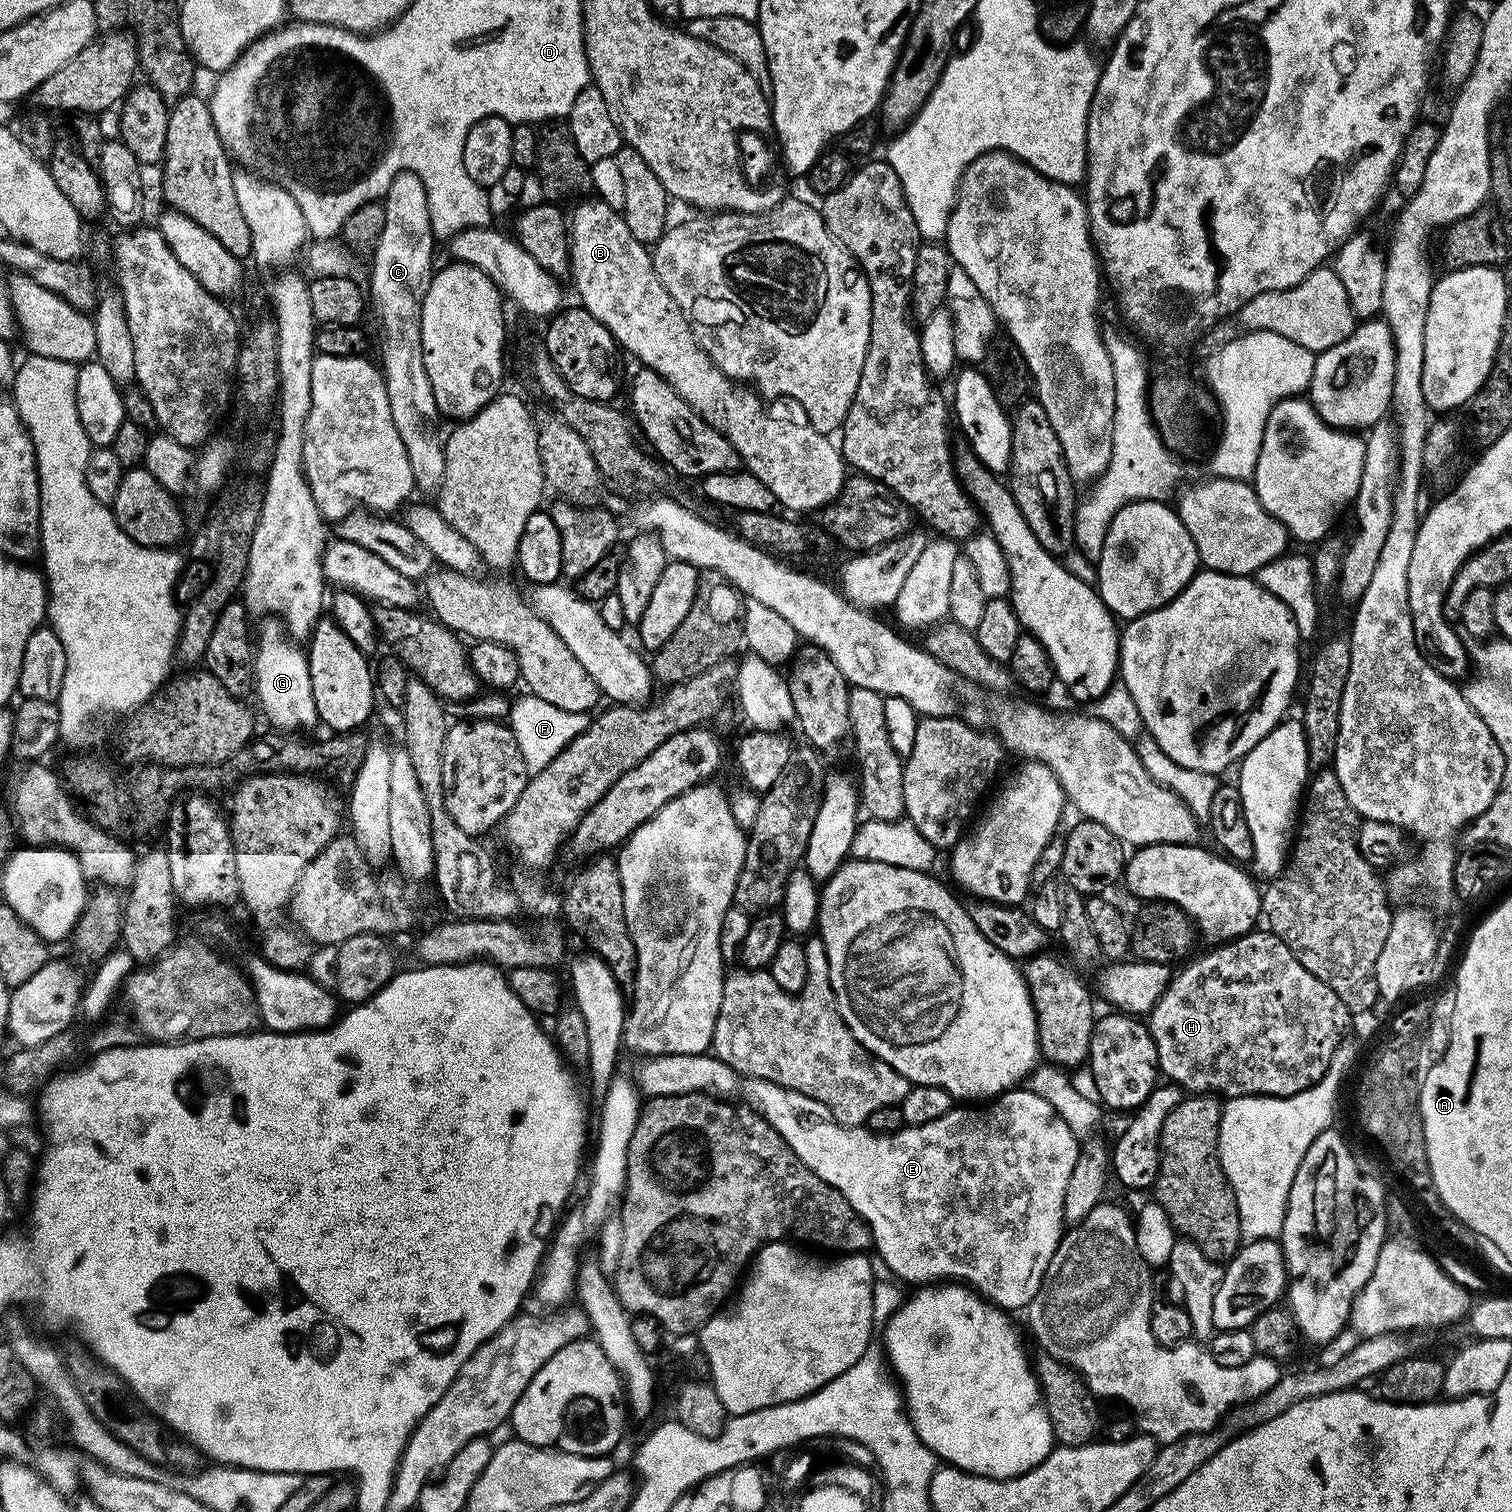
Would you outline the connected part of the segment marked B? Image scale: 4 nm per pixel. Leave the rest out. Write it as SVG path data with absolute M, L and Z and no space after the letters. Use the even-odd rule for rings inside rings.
M584 198L581 199L580 205L572 212L572 220L570 216L570 223L568 224L568 235L570 237L568 241L568 262L570 265L570 281L576 287L576 292L580 295L579 303L585 308L590 314L594 314L594 318L598 318L598 322L602 322L602 326L606 326L606 330L610 330L610 334L616 339L617 345L621 349L624 348L628 352L633 352L641 361L639 362L643 367L652 368L663 380L670 386L674 386L674 390L679 394L682 399L689 404L692 409L701 416L702 419L711 426L711 428L716 428L727 438L729 442L734 446L734 450L738 450L740 459L742 461L743 467L758 478L758 482L763 482L767 488L770 489L770 494L774 494L777 505L782 509L789 508L792 512L812 512L817 508L817 510L823 509L825 506L832 503L836 499L836 495L843 490L844 481L846 479L846 461L837 445L832 444L825 433L814 430L814 426L808 423L807 419L799 418L800 420L783 420L780 416L775 416L772 412L767 412L764 409L765 401L761 399L759 395L751 387L745 386L743 383L731 380L727 374L721 368L717 368L713 364L711 358L704 352L703 348L696 343L696 338L692 334L692 325L689 324L688 319L685 318L684 312L679 308L674 302L672 295L666 290L666 286L662 286L662 282L658 278L658 274L654 270L652 265L652 253L649 251L644 244L634 238L634 235L630 232L629 227L624 221L623 216L617 209L606 206L606 202L602 202L599 198Z

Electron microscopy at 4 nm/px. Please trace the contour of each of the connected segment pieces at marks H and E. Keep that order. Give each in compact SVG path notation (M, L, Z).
M1253 930L1244 936L1238 936L1235 940L1221 943L1213 948L1216 949L1206 953L1205 956L1198 957L1199 955L1197 955L1195 958L1189 959L1181 967L1185 968L1177 976L1175 973L1169 979L1168 989L1160 995L1151 1012L1147 1013L1148 1032L1154 1038L1154 1046L1158 1050L1159 1071L1163 1075L1165 1072L1168 1075L1165 1077L1171 1083L1180 1085L1185 1093L1219 1094L1224 1098L1234 1096L1293 1096L1302 1090L1315 1086L1326 1074L1326 1070L1330 1066L1330 1058L1334 1058L1335 1048L1346 1039L1349 1035L1348 1030L1350 1031L1353 1027L1353 1013L1349 1012L1342 1002L1342 998L1338 998L1338 994L1334 994L1334 990L1330 990L1330 986L1326 986L1326 982L1314 978L1314 974L1310 974L1310 970L1306 970L1306 966L1302 966L1302 962L1298 962L1298 958L1294 958L1290 946L1286 946L1286 942L1279 940L1273 932Z
M670 1054L669 1056L650 1056L639 1061L640 1065L636 1068L634 1083L645 1097L653 1096L685 1096L691 1092L703 1092L717 1098L736 1098L747 1102L751 1107L763 1116L778 1134L798 1154L798 1158L822 1182L830 1182L854 1206L854 1210L868 1224L868 1229L872 1232L872 1242L874 1252L884 1259L884 1264L893 1272L891 1275L897 1281L909 1280L912 1286L924 1286L937 1278L947 1278L952 1282L963 1281L965 1285L971 1286L981 1296L987 1298L997 1308L1013 1310L1012 1308L1027 1309L1029 1302L1034 1298L1034 1294L1040 1292L1040 1287L1044 1281L1046 1270L1050 1266L1050 1258L1058 1250L1060 1240L1066 1231L1064 1223L1064 1203L1066 1202L1066 1186L1070 1182L1070 1174L1074 1174L1074 1166L1078 1162L1078 1154L1082 1147L1081 1141L1066 1126L1064 1119L1046 1102L1046 1098L1038 1098L1038 1094L1028 1091L1027 1087L1020 1086L1015 1090L1001 1092L987 1106L954 1106L942 1118L934 1118L934 1122L925 1124L909 1124L898 1131L890 1133L888 1136L879 1136L866 1126L849 1126L837 1124L831 1119L811 1120L804 1113L806 1097L801 1092L795 1092L789 1088L783 1088L781 1084L771 1084L768 1080L754 1080L751 1078L742 1079L739 1072L730 1067L726 1062L722 1062L714 1054Z

